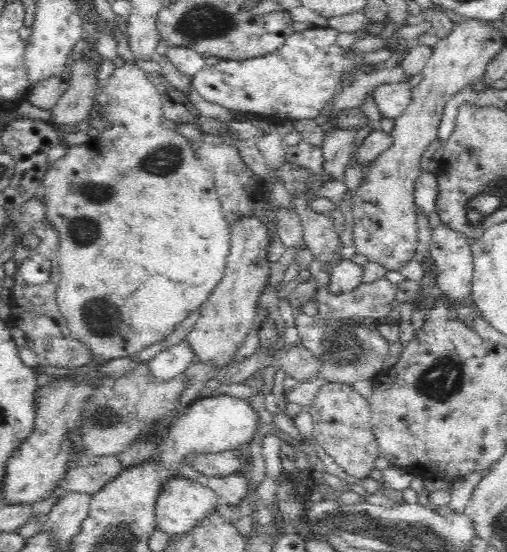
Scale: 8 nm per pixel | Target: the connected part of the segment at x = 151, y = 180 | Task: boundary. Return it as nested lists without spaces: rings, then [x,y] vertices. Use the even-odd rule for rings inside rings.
[[[127,63],[116,68],[107,78],[107,83],[103,86],[96,103],[103,128],[99,130],[95,138],[91,138],[87,143],[68,148],[65,156],[50,164],[42,180],[43,194],[40,197],[45,200],[46,220],[58,233],[60,240],[57,260],[60,279],[56,302],[62,315],[66,318],[72,336],[85,341],[93,352],[107,360],[133,356],[144,348],[157,344],[160,340],[167,338],[167,335],[175,330],[177,324],[183,322],[191,312],[199,310],[200,306],[212,295],[216,286],[224,279],[232,247],[232,225],[225,217],[214,172],[196,154],[195,148],[191,146],[193,142],[187,140],[176,130],[163,126],[160,95],[161,88],[154,86],[147,78],[145,71],[137,64]]]

